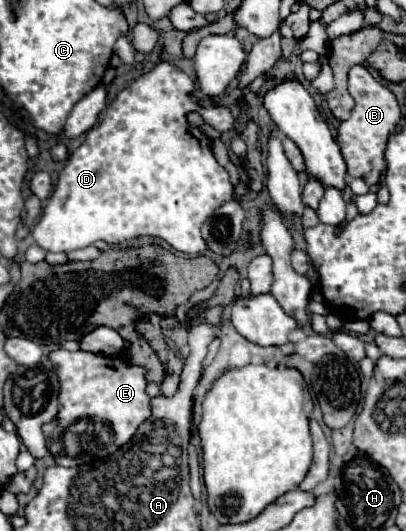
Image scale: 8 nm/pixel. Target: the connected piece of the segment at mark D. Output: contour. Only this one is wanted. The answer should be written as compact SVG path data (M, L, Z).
M160 60L150 72L134 80L128 88L106 108L104 118L86 132L84 142L68 156L64 170L58 176L58 188L54 188L32 236L38 246L48 252L70 252L86 248L96 240L108 244L120 244L136 236L158 236L172 248L184 254L200 254L206 250L202 238L202 222L218 210L218 206L232 200L234 186L228 180L228 172L216 162L210 138L188 122L188 114L200 114L212 128L228 132L234 128L234 116L228 106L200 106L194 98L194 80L168 60Z

